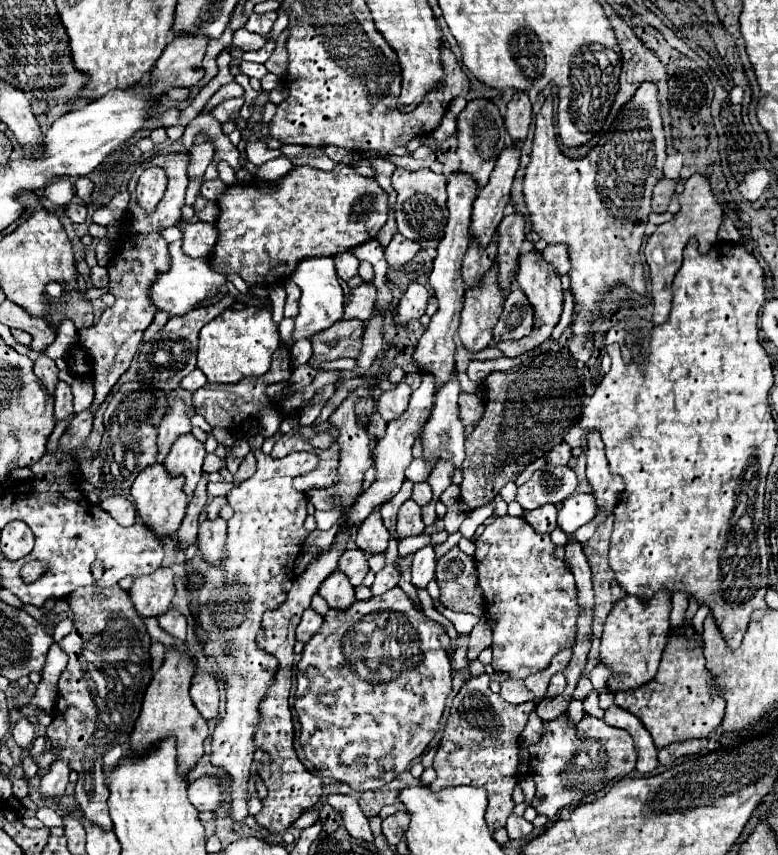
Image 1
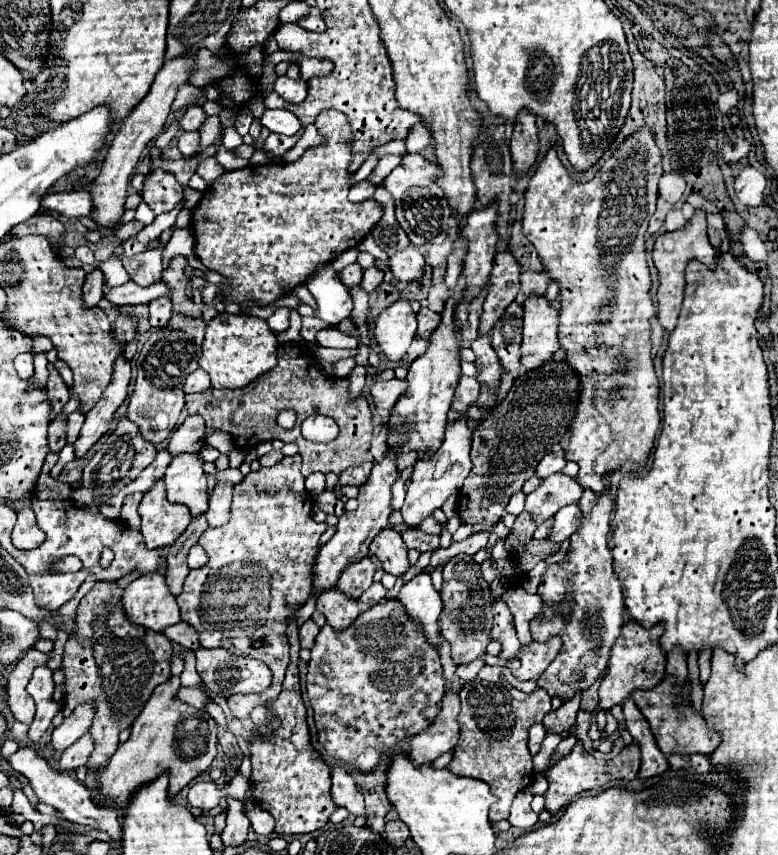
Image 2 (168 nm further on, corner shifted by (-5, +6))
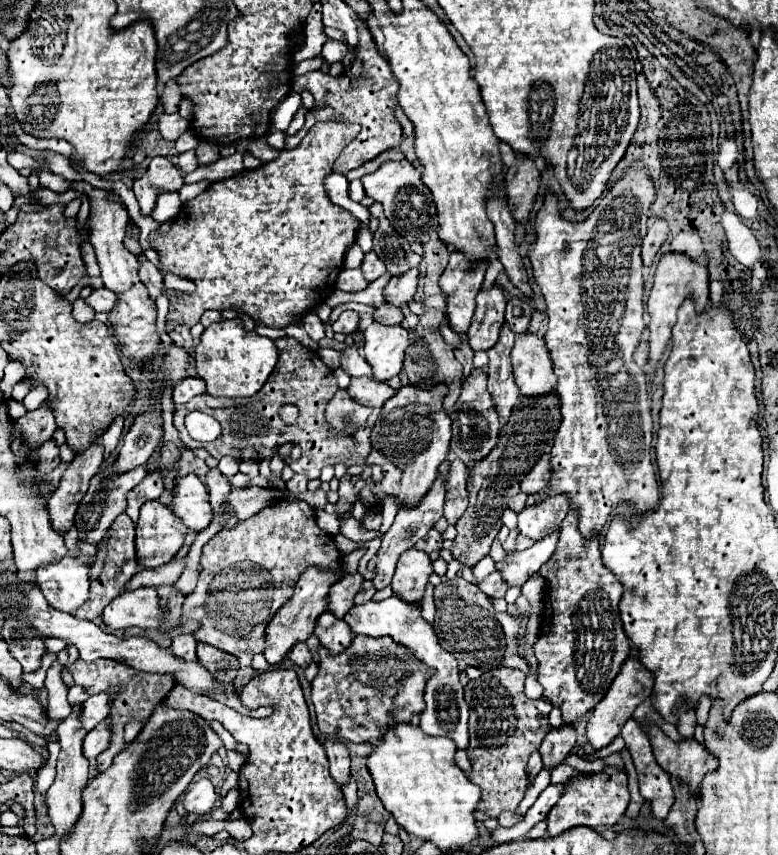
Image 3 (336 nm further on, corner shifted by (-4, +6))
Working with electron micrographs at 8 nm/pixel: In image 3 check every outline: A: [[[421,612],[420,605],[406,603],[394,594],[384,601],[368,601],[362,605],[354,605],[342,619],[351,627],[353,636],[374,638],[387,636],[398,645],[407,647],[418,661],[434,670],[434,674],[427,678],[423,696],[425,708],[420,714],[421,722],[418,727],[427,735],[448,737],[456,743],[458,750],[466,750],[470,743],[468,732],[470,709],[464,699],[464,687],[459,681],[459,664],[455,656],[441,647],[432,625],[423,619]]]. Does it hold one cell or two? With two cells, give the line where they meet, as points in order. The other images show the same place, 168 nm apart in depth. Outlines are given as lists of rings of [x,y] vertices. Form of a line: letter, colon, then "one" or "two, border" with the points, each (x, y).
A: one

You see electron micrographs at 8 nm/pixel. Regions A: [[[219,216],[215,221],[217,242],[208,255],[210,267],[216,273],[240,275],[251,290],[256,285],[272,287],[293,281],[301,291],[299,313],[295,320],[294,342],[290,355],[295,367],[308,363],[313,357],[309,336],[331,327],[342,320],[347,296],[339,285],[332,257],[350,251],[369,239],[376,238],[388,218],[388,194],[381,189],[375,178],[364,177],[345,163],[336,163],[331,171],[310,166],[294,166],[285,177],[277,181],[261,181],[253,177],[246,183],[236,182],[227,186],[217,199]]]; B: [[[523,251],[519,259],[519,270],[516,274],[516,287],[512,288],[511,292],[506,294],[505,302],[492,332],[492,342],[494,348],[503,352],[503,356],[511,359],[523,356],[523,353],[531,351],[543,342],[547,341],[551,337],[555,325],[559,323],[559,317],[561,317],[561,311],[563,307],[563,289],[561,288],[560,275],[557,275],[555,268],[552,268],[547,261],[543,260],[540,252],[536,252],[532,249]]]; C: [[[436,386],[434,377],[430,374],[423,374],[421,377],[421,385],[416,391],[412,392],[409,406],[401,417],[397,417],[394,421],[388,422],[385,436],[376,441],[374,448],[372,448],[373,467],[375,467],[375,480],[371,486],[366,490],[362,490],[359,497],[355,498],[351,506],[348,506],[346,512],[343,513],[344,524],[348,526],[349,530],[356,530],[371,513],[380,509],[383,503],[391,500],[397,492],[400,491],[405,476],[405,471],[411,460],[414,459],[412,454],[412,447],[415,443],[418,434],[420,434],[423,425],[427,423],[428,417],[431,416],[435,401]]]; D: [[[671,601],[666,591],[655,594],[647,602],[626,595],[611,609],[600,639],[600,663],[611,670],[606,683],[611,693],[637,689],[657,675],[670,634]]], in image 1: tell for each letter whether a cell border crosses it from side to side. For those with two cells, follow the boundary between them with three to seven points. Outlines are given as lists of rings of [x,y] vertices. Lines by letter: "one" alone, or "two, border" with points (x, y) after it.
A: two, border (331, 258), (329, 256), (309, 256), (305, 258), (295, 267), (290, 274), (290, 279)
B: two, border (516, 286), (530, 305), (533, 314), (531, 330), (517, 340), (501, 340), (493, 344)
C: one
D: one

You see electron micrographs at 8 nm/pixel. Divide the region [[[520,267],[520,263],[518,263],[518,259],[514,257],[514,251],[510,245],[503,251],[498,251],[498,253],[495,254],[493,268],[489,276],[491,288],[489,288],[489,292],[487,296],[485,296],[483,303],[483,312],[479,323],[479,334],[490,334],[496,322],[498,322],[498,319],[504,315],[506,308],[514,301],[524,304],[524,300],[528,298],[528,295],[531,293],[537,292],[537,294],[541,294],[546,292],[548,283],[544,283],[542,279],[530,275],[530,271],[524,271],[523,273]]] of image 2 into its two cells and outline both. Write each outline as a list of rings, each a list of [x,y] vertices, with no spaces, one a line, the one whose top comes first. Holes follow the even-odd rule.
[[[510,245],[494,256],[489,282],[491,288],[483,303],[479,334],[490,334],[498,319],[504,315],[521,290],[522,269]]]
[[[524,271],[521,276],[521,290],[519,295],[516,296],[515,301],[524,304],[524,300],[528,298],[528,295],[535,292],[537,294],[544,293],[546,292],[546,287],[548,287],[548,283],[544,283],[542,279],[530,275],[530,271]]]

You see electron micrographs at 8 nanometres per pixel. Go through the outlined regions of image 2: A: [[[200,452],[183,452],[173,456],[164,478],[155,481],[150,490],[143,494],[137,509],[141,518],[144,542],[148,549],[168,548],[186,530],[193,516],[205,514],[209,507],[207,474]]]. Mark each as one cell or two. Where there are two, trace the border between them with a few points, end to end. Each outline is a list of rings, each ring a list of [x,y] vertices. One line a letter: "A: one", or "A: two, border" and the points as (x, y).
A: two, border (164, 478), (164, 489), (167, 498), (171, 502), (182, 503), (192, 516)

